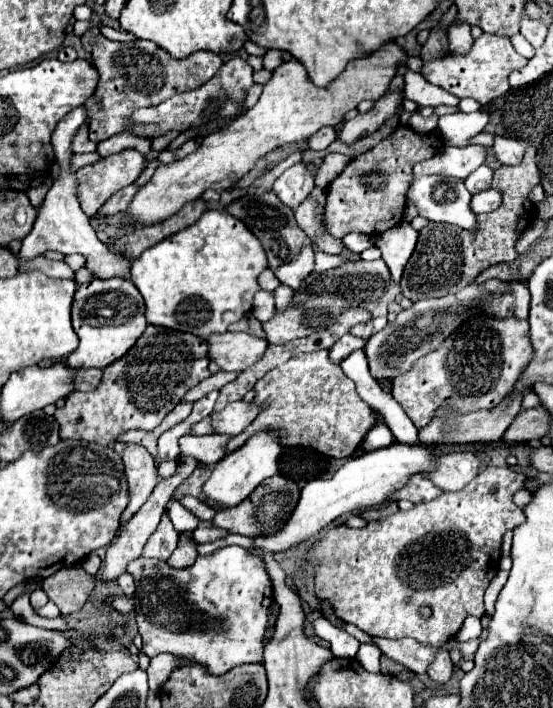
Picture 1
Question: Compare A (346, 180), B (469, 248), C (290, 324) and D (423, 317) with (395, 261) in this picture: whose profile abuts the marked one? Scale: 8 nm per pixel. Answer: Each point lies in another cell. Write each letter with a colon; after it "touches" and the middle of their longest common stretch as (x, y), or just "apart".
A: touches (390, 228)
B: touches (409, 258)
C: touches (389, 271)
D: apart

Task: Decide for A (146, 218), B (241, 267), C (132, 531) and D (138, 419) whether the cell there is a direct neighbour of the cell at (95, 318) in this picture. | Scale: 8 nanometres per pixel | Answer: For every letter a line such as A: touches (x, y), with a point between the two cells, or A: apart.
A: apart
B: touches (142, 299)
C: apart
D: touches (128, 349)

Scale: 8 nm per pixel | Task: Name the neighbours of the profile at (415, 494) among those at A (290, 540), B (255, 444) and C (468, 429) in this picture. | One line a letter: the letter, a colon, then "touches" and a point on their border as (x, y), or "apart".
A: touches (402, 485)
B: apart
C: apart

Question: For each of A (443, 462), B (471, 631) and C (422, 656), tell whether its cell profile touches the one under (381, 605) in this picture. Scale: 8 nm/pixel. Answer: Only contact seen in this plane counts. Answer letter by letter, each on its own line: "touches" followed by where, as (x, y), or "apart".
A: touches (465, 484)
B: touches (463, 622)
C: touches (412, 638)

